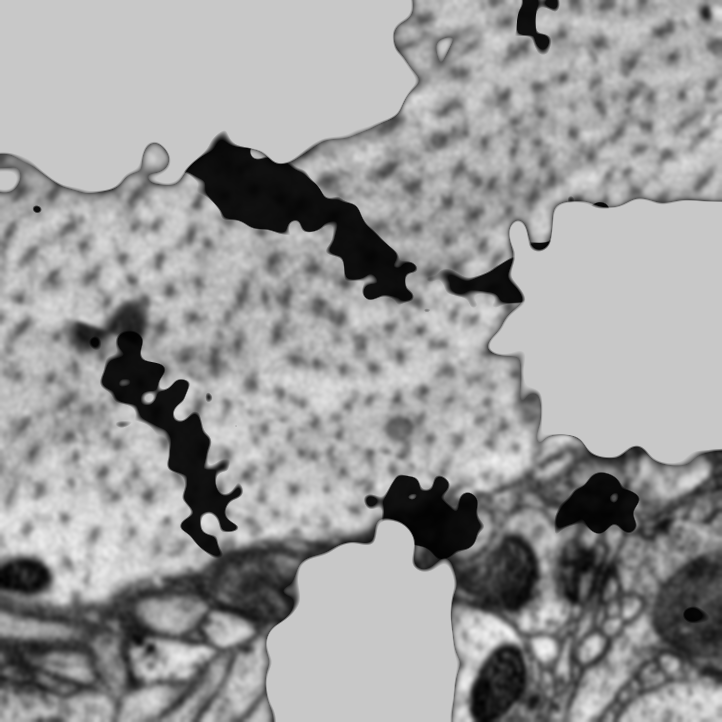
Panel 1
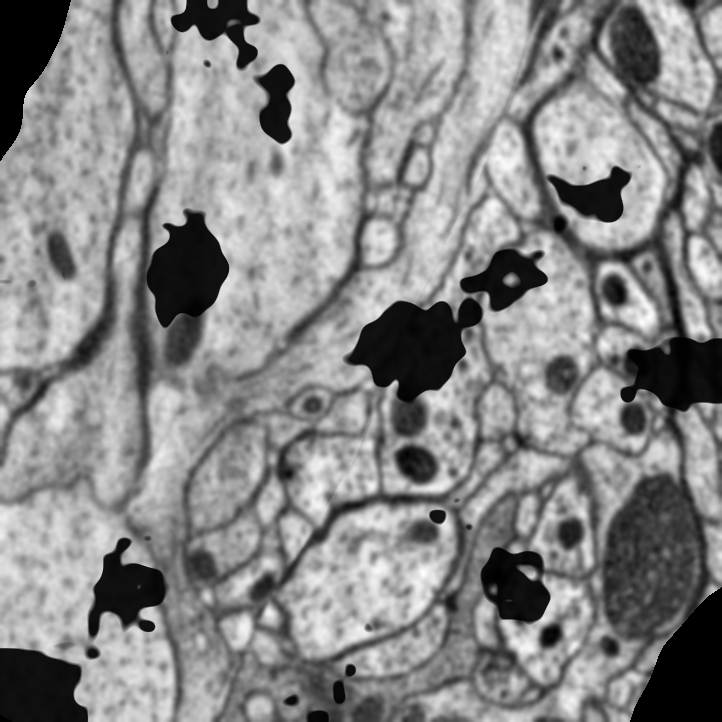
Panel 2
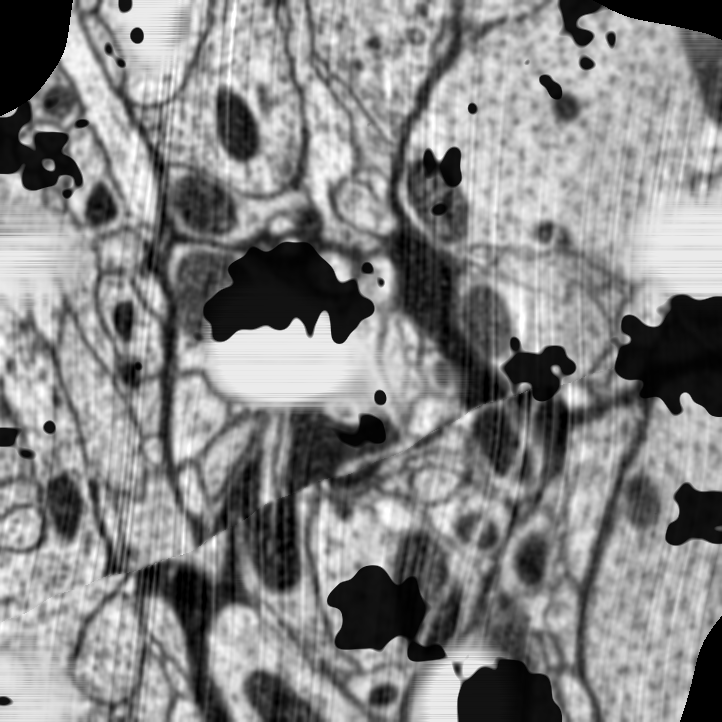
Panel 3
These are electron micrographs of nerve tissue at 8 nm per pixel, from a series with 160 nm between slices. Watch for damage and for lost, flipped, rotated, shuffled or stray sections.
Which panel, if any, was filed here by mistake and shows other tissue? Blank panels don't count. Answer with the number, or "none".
1

